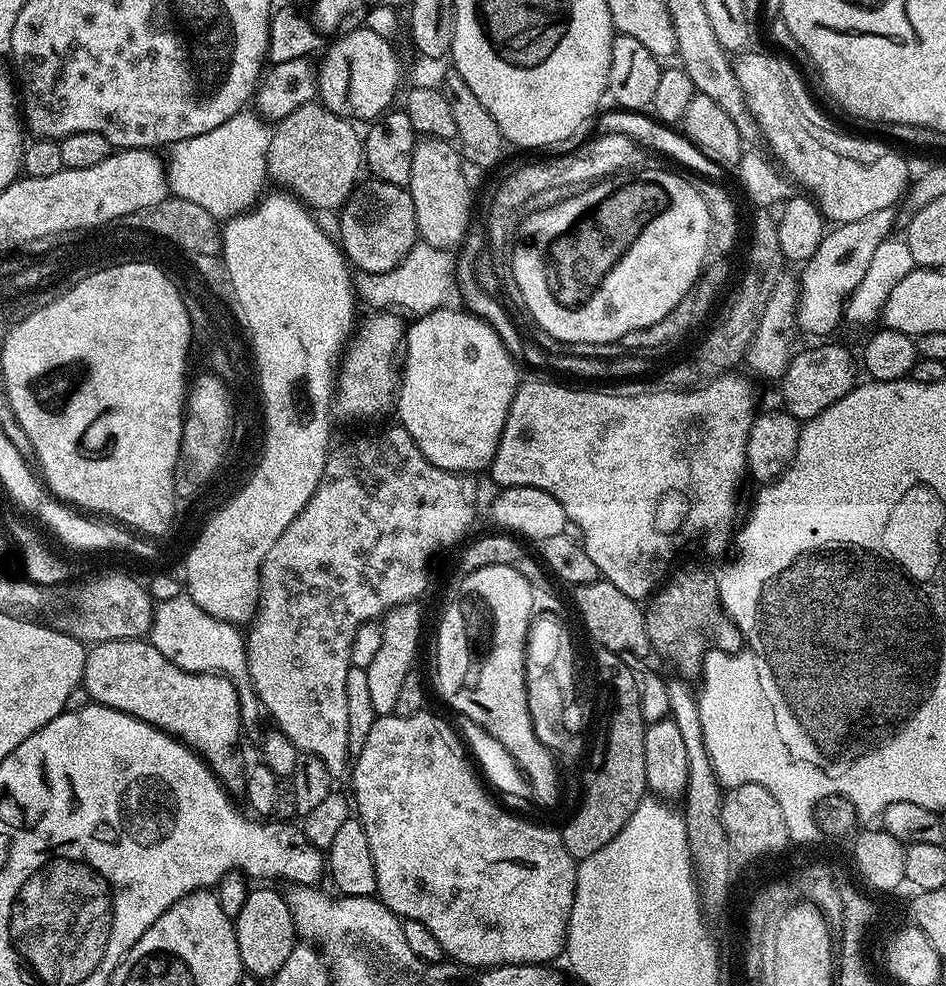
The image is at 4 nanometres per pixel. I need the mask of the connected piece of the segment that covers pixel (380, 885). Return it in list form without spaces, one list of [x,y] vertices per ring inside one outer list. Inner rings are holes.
[[[425,710],[409,716],[377,716],[374,726],[370,726],[370,735],[366,737],[366,746],[362,746],[362,754],[355,757],[350,768],[352,780],[351,799],[354,801],[355,815],[366,830],[366,838],[370,842],[370,854],[374,858],[374,874],[376,875],[376,896],[379,901],[404,920],[422,922],[438,942],[442,942],[445,957],[451,958],[457,965],[469,964],[475,970],[493,968],[499,964],[543,964],[553,963],[556,955],[566,948],[568,935],[568,919],[574,906],[576,893],[576,870],[578,862],[566,850],[564,837],[552,828],[543,828],[540,824],[531,824],[504,808],[499,808],[491,800],[489,789],[482,783],[481,777],[474,771],[469,757],[463,747],[451,744],[444,737],[444,728],[440,720],[431,710]]]

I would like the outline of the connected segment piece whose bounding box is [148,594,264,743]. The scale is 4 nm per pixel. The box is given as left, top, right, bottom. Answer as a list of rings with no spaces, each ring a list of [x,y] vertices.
[[[181,594],[178,598],[161,600],[155,605],[148,638],[159,653],[169,658],[170,662],[174,662],[180,669],[190,673],[214,673],[227,677],[238,694],[241,731],[245,739],[256,743],[261,739],[260,716],[263,718],[263,704],[250,678],[249,662],[245,652],[246,642],[237,625],[206,614],[190,596]]]

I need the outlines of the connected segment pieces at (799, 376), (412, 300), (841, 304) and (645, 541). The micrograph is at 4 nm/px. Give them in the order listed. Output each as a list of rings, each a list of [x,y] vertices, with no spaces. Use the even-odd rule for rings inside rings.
[[[816,342],[813,348],[804,348],[795,353],[788,362],[788,369],[778,381],[780,387],[780,396],[784,399],[783,407],[799,422],[814,418],[826,410],[826,406],[834,406],[838,398],[842,398],[851,388],[856,387],[858,377],[856,377],[856,368],[858,372],[858,360],[852,357],[852,352],[848,348],[843,348],[840,344],[824,344],[828,342]]]
[[[417,242],[402,258],[394,270],[382,274],[361,272],[355,277],[354,287],[357,297],[369,304],[372,310],[395,310],[397,313],[409,312],[409,317],[425,316],[435,308],[445,307],[449,303],[448,295],[453,295],[456,283],[456,256],[447,248],[435,248],[423,242]]]
[[[890,207],[890,208],[887,208],[886,210],[878,210],[877,212],[875,212],[875,214],[869,214],[867,218],[858,218],[858,222],[846,222],[845,224],[838,224],[838,225],[829,227],[827,231],[825,231],[824,237],[822,238],[822,242],[818,246],[818,250],[814,250],[814,254],[810,257],[810,259],[803,261],[801,268],[804,268],[804,269],[802,269],[801,272],[798,272],[798,283],[800,286],[800,298],[796,302],[796,326],[797,326],[797,329],[799,329],[801,333],[809,332],[810,335],[816,336],[812,338],[824,338],[824,337],[827,337],[827,336],[824,336],[827,334],[827,332],[832,331],[839,324],[841,317],[845,315],[845,304],[848,302],[849,296],[858,286],[858,284],[862,282],[862,278],[864,278],[866,275],[866,270],[869,269],[870,261],[871,259],[873,259],[874,250],[876,250],[878,246],[881,246],[884,240],[889,239],[889,237],[893,235],[892,223],[894,222],[897,223],[897,220],[898,220],[897,209],[895,207]],[[816,312],[820,316],[836,315],[836,316],[839,316],[840,320],[838,317],[832,316],[829,318],[828,321],[824,321],[824,320],[816,321],[815,320]]]
[[[736,375],[717,376],[715,380],[710,380],[699,388],[636,392],[633,396],[619,396],[616,392],[591,392],[588,389],[591,387],[588,386],[567,388],[564,384],[551,384],[548,380],[525,379],[517,384],[514,402],[510,402],[510,410],[506,414],[506,426],[502,430],[498,450],[492,459],[490,469],[492,480],[500,488],[534,486],[538,490],[546,490],[546,494],[554,494],[562,510],[566,510],[568,520],[582,530],[586,554],[590,554],[594,566],[598,566],[601,577],[618,586],[618,590],[622,590],[622,594],[626,594],[631,600],[647,601],[669,575],[673,567],[672,551],[675,548],[682,547],[687,540],[704,540],[705,546],[710,551],[720,552],[728,540],[728,527],[731,526],[732,515],[736,512],[736,491],[739,490],[740,479],[748,468],[747,435],[750,434],[752,420],[758,413],[756,398],[751,388],[753,381]]]

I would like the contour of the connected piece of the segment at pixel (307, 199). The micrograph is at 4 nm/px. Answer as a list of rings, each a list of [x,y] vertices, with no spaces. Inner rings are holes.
[[[319,102],[303,104],[275,125],[268,151],[269,177],[297,200],[304,201],[309,209],[339,209],[361,179],[362,136],[352,128],[355,128],[353,121],[334,114]]]

